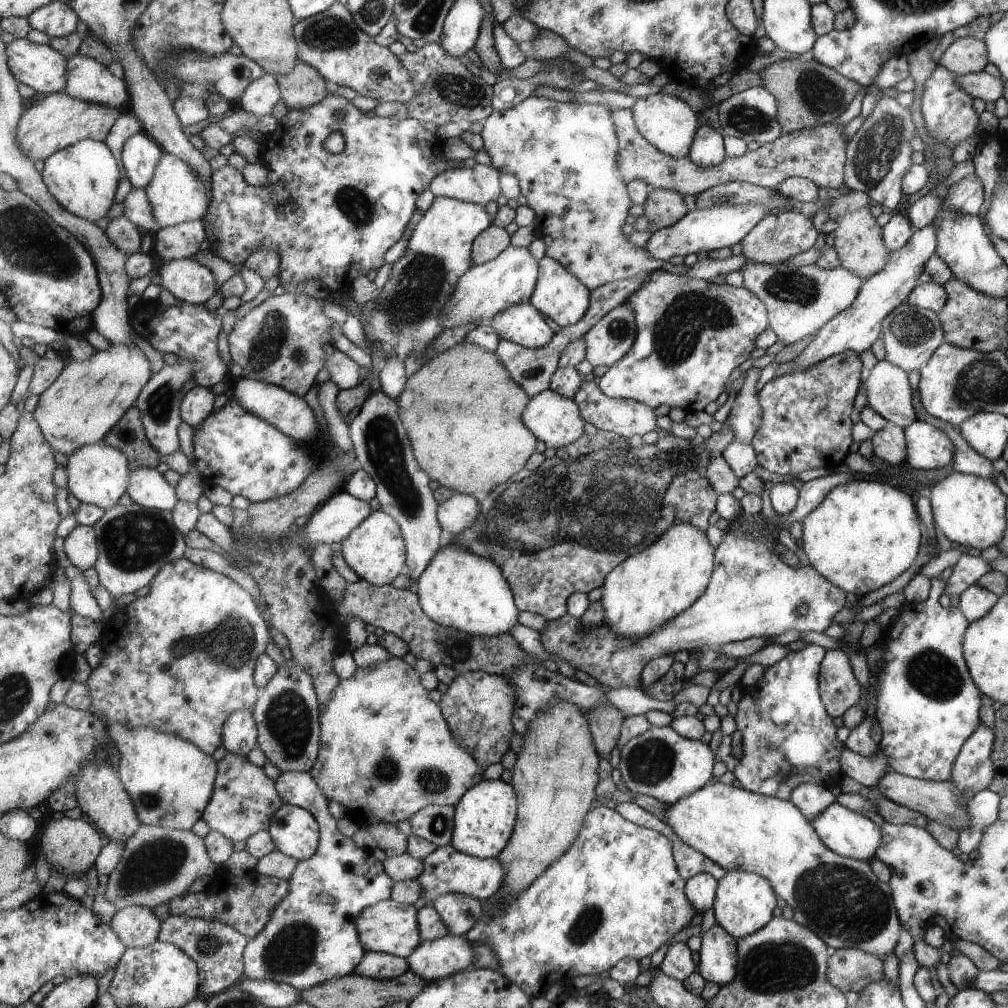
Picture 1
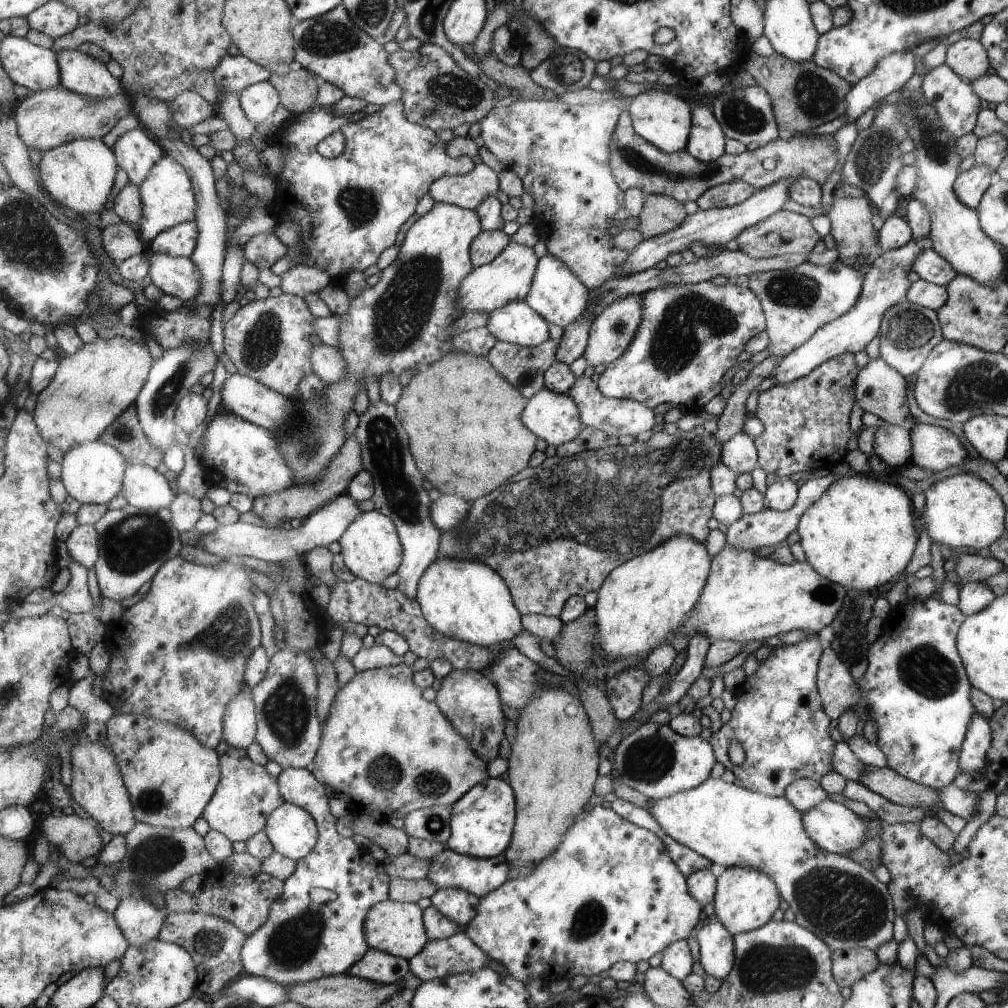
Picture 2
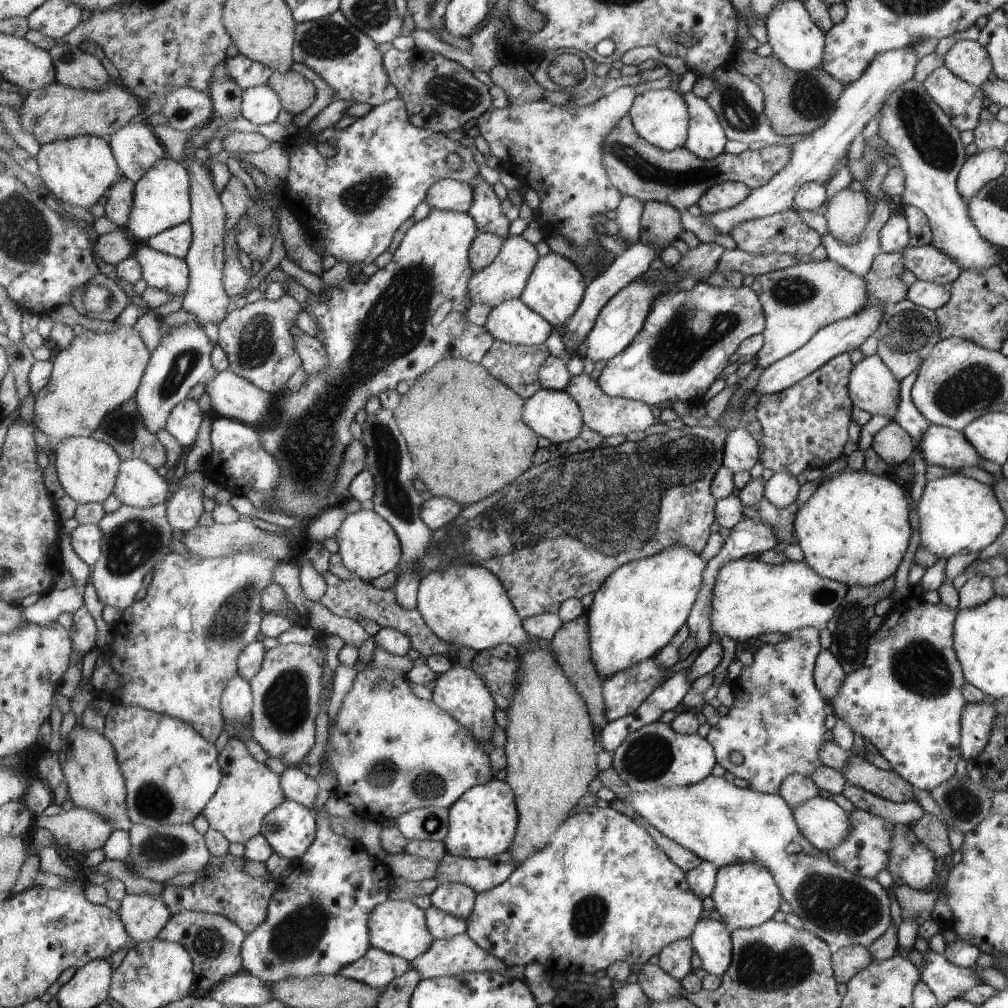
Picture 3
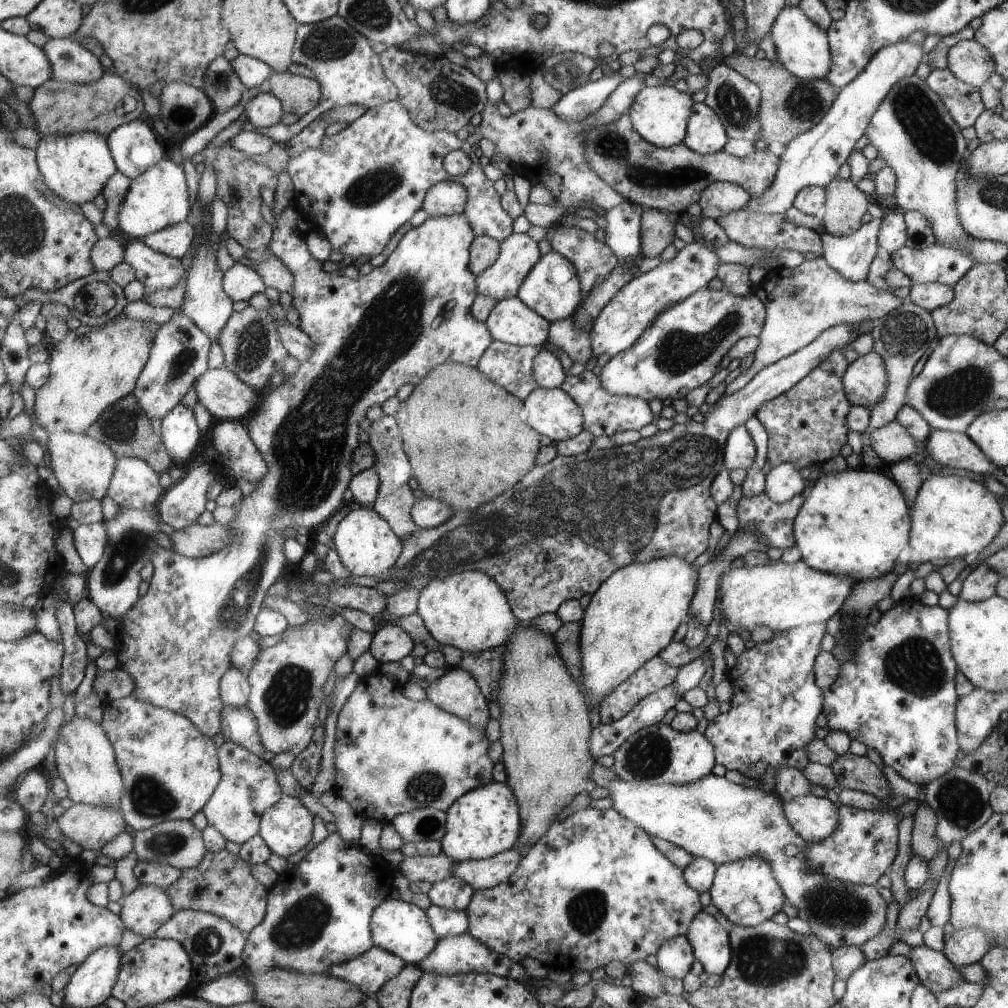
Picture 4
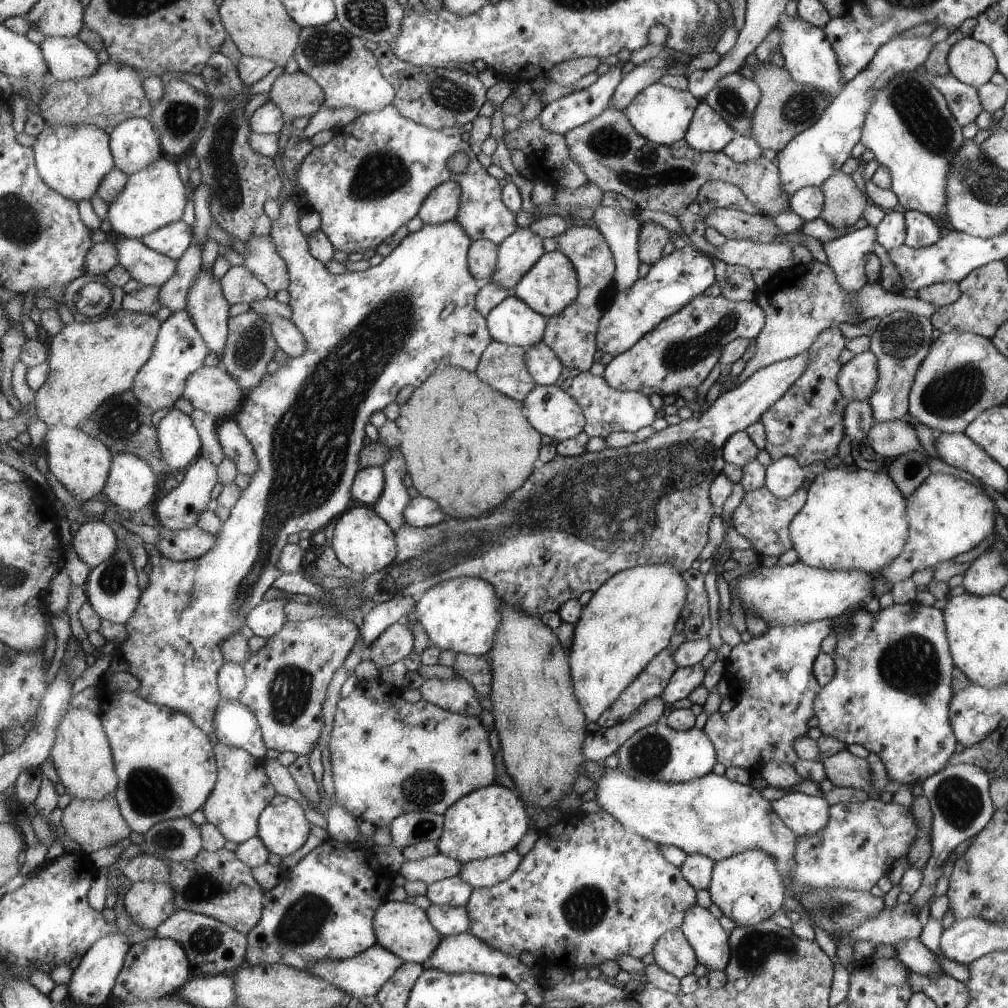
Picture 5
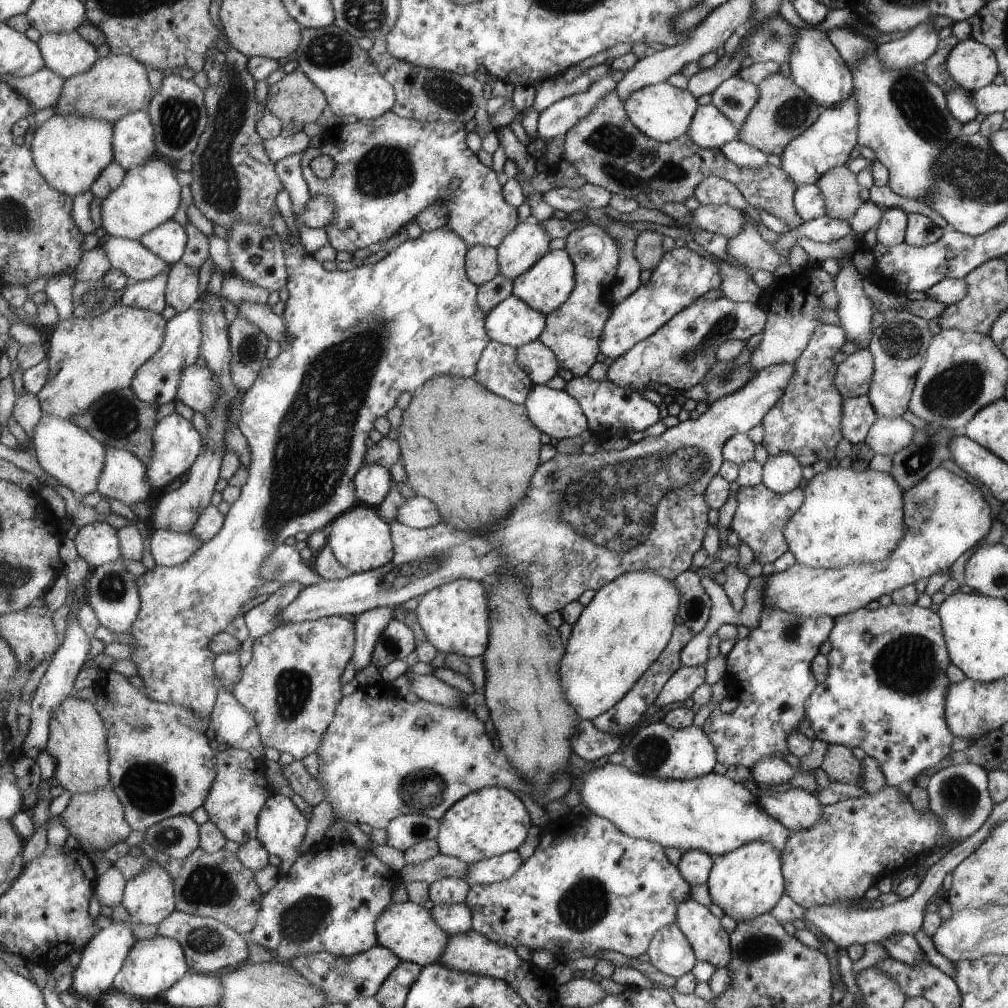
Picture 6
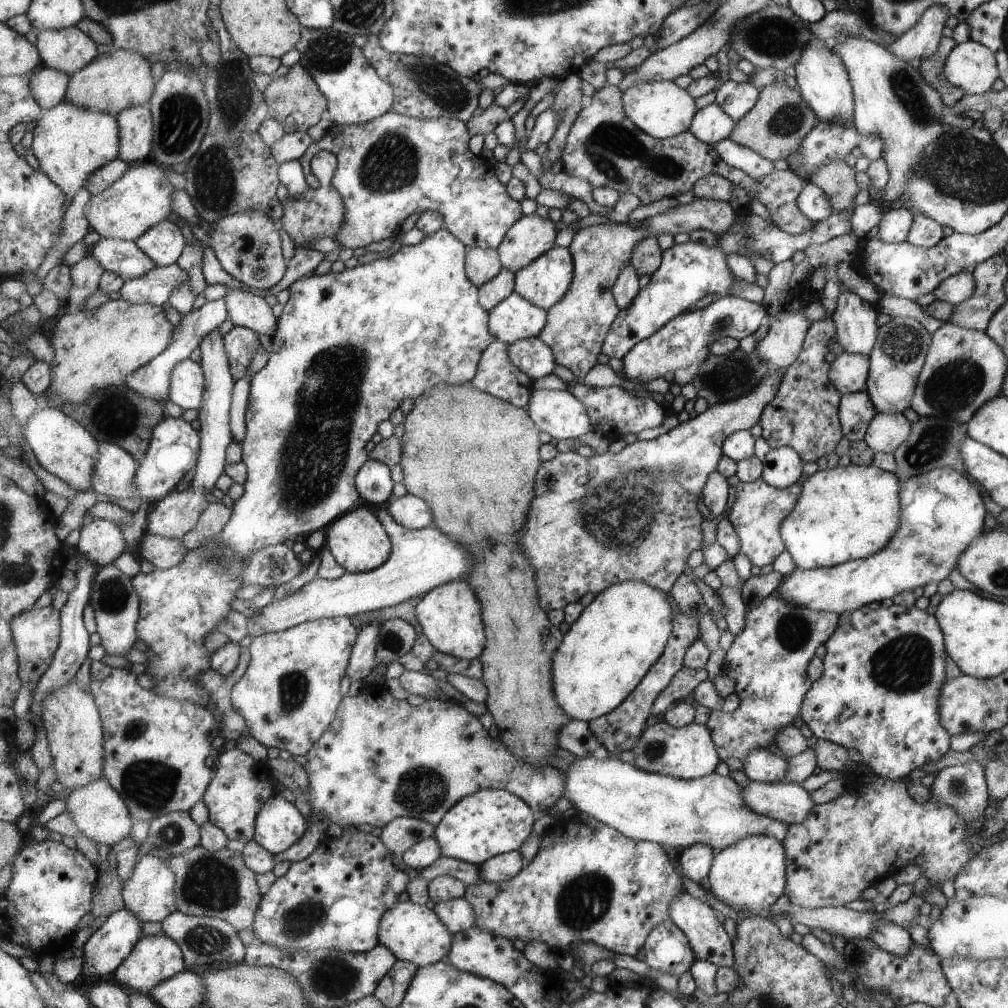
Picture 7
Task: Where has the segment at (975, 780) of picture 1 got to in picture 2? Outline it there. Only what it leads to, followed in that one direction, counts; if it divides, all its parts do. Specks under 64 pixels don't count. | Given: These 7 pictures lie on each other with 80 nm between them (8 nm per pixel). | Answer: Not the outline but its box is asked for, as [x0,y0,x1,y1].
[958,713,992,777]

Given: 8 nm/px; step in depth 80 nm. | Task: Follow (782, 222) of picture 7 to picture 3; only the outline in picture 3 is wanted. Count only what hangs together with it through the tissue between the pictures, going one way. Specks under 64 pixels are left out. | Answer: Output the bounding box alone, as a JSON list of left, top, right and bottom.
[603,113,790,211]

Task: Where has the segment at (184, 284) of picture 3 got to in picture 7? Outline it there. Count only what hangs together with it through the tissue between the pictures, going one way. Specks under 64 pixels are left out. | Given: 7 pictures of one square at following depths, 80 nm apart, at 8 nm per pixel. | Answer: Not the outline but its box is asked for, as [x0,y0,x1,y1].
[91,238,157,281]

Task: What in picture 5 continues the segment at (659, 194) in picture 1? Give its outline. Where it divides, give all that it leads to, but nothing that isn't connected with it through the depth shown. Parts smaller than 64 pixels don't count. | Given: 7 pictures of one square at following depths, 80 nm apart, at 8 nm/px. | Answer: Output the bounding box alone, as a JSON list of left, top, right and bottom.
[640,221,672,266]

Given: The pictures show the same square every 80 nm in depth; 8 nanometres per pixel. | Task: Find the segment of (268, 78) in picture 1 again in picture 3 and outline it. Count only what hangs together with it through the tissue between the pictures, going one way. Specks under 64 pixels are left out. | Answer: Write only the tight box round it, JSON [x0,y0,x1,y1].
[242,84,283,124]

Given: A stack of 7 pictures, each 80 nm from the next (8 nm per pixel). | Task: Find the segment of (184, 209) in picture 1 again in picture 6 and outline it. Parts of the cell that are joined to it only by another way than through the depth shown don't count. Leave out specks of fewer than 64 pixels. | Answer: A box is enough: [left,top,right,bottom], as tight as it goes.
[101,157,181,241]

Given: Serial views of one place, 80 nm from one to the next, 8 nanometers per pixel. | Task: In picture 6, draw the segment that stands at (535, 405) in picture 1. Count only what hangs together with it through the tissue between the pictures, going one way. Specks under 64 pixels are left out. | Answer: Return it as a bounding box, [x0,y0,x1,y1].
[525,385,589,442]

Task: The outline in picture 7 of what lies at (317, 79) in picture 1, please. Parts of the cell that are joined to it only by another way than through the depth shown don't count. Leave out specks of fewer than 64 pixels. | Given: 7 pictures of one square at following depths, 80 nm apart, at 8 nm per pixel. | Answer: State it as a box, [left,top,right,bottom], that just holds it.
[264,62,328,133]

